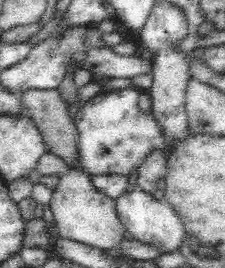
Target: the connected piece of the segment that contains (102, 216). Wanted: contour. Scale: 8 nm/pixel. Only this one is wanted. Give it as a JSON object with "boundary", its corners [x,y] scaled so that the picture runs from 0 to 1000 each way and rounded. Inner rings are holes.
{"boundary":[[[324,627],[267,657],[253,694],[231,705],[222,780],[258,854],[258,881],[382,910],[449,933],[493,929],[551,892],[556,866],[516,787],[511,743],[449,720],[400,653]]]}

